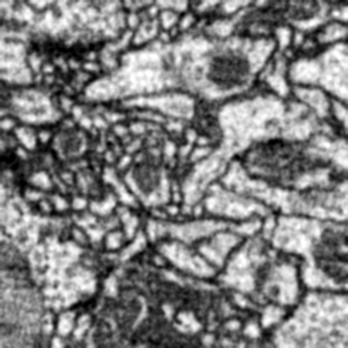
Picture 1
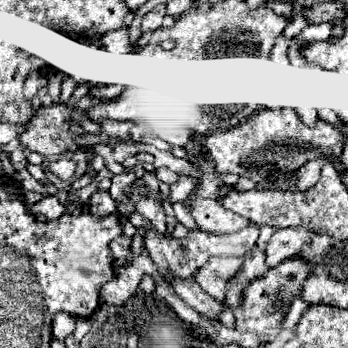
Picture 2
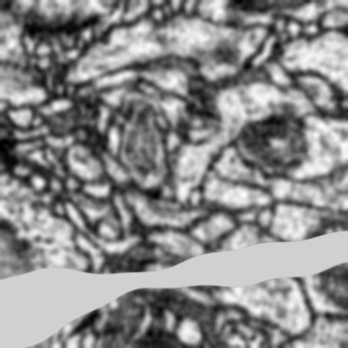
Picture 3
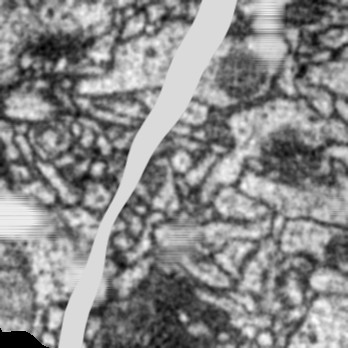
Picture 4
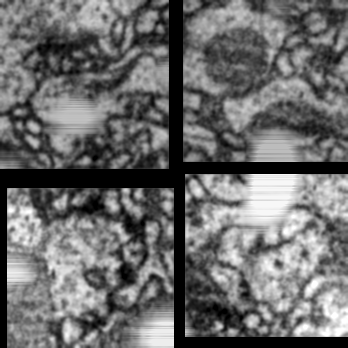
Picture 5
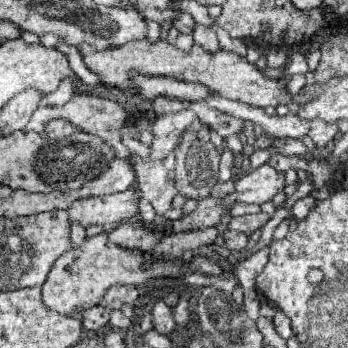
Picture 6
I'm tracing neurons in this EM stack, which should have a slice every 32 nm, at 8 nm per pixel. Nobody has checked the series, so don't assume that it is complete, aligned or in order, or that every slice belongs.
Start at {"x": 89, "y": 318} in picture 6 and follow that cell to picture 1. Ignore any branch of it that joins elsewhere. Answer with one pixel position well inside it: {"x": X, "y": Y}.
{"x": 252, "y": 330}

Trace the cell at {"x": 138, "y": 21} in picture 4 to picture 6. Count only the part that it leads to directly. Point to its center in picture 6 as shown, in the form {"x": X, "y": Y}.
{"x": 203, "y": 35}

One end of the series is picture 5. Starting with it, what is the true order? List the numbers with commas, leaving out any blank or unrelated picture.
5, 2, 4, 1, 3, 6

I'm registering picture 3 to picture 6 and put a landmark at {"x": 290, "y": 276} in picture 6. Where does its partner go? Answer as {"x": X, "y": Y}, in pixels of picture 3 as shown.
{"x": 49, "y": 248}

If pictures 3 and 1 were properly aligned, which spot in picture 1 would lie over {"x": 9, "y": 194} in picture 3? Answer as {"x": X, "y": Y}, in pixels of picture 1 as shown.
{"x": 17, "y": 221}

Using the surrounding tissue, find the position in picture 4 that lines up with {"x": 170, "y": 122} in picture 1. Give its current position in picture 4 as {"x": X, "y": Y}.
{"x": 182, "y": 127}

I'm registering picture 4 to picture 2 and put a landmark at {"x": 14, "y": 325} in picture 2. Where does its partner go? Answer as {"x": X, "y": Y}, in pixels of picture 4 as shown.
{"x": 5, "y": 319}

